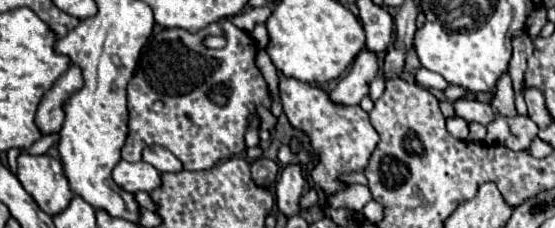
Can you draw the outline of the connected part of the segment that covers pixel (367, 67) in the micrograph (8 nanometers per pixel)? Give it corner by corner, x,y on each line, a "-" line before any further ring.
364,49
358,53
358,57
352,63
352,71
348,71
336,85
336,89
330,93
330,99
334,103
344,105
356,105
364,95
368,95
370,81
378,75
378,57
370,49

